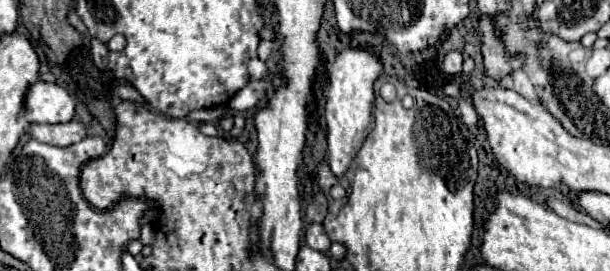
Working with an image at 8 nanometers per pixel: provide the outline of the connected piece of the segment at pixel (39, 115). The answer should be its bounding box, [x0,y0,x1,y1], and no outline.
[25,81,75,123]

